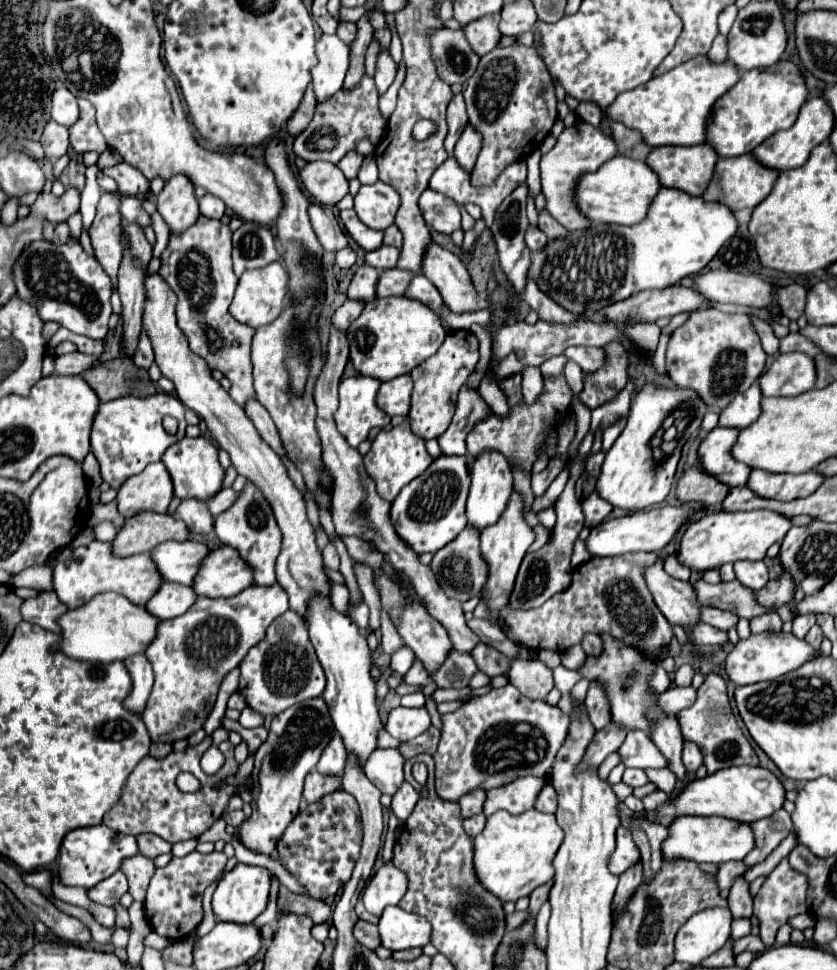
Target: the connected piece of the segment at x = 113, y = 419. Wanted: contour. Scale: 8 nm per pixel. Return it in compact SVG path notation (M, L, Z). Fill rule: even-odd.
M157 392L147 398L135 398L125 396L111 402L105 402L99 406L93 430L91 430L91 450L101 466L103 482L107 482L111 488L119 488L129 476L143 472L143 468L149 462L159 462L163 452L177 440L185 436L185 416L183 416L183 404L177 396ZM163 416L173 416L179 422L179 430L175 436L167 434L163 428Z

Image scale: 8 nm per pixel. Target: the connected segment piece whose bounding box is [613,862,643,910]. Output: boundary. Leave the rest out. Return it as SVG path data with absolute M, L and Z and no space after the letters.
M639 862L637 866L629 866L629 870L625 870L625 874L619 876L619 886L617 886L617 892L615 892L615 898L613 898L615 908L619 908L619 910L625 908L625 902L629 900L633 890L641 884L641 878L643 878L641 864L643 862Z

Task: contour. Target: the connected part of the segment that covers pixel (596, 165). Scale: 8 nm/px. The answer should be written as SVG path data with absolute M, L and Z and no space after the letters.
M575 122L571 128L563 130L561 136L557 138L557 144L551 152L543 154L541 158L541 186L543 186L543 196L547 200L545 210L549 210L549 214L561 222L561 226L565 226L569 232L571 230L587 230L593 222L581 214L579 206L577 206L577 182L581 180L581 176L595 172L601 168L601 164L605 164L607 160L611 160L617 154L615 142L599 128L593 128L591 124L585 122Z

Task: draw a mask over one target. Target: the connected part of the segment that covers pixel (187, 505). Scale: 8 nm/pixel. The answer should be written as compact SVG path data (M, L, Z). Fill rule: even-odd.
M183 498L173 516L183 520L193 534L209 534L213 530L213 516L209 514L207 504L197 502L197 498Z

